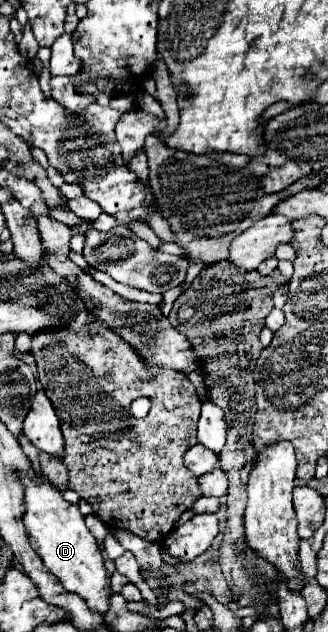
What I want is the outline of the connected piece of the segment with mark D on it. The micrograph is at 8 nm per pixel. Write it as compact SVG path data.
M16 474L22 490L24 490L24 516L22 522L26 526L30 544L44 560L46 568L62 582L68 592L74 592L86 600L90 610L98 610L104 614L108 610L110 596L110 580L106 578L104 558L100 548L96 546L94 536L84 524L84 516L80 514L76 504L70 504L62 498L62 494L46 480L44 474Z

